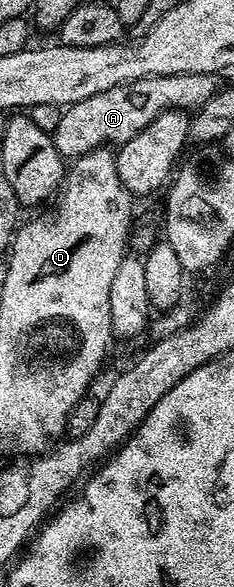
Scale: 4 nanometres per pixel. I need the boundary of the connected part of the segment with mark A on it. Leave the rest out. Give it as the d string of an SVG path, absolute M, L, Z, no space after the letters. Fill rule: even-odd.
M211 74L149 75L134 79L131 83L119 83L114 89L106 89L102 93L94 93L94 97L86 97L86 101L67 104L54 133L58 153L65 160L75 161L81 155L89 155L91 151L112 145L108 143L119 145L130 141L163 111L202 106L218 90L217 84L212 84L212 79Z

